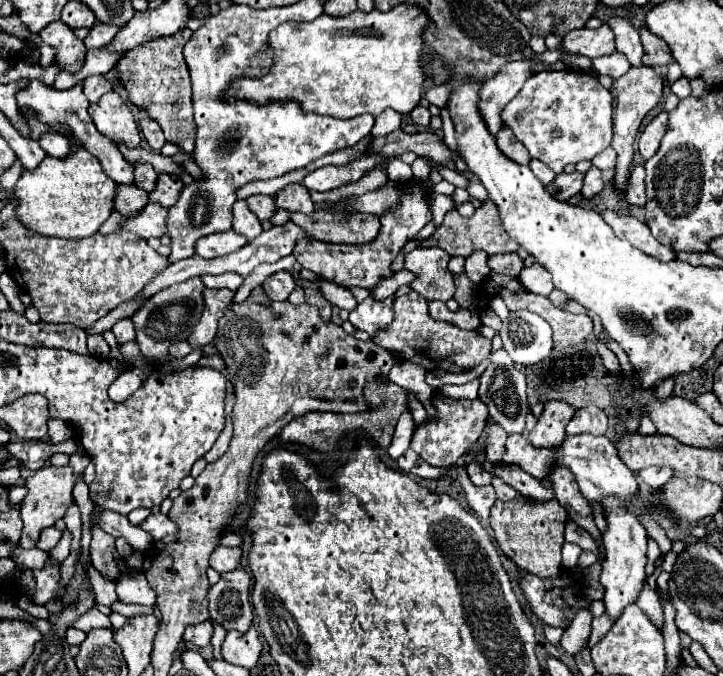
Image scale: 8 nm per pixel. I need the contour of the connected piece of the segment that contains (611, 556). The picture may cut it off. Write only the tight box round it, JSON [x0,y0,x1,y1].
[600,499,648,619]

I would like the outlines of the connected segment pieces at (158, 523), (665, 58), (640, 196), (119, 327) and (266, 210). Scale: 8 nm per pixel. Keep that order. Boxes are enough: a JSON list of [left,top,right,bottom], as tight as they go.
[[140,513,178,539],[640,29,672,71],[626,165,646,205],[112,317,136,343],[246,195,274,221]]

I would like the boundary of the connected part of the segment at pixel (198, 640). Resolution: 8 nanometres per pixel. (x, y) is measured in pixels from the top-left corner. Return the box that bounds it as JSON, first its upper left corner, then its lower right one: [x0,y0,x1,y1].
[184,621,214,647]

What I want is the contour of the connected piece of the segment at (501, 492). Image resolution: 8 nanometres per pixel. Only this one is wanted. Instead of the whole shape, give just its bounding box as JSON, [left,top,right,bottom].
[492,477,524,501]

